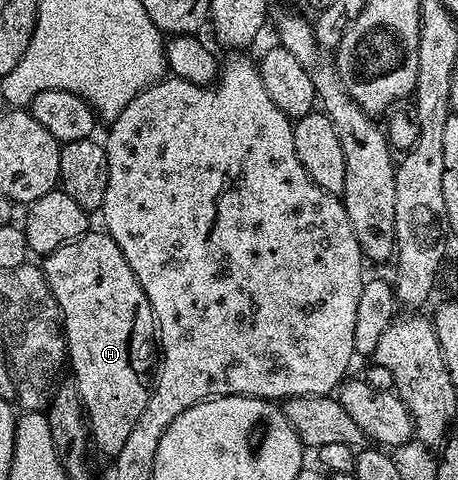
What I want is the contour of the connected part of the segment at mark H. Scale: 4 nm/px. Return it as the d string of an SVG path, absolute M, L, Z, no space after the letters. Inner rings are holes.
M88 231L72 243L45 254L46 262L41 262L40 268L62 312L68 369L74 372L72 380L78 386L86 411L93 448L99 449L106 459L113 459L120 447L124 447L128 435L132 435L132 427L150 398L152 370L156 365L156 326L148 295L144 295L144 287L140 287L132 267L128 267L128 259L124 259L109 233L94 232Z

